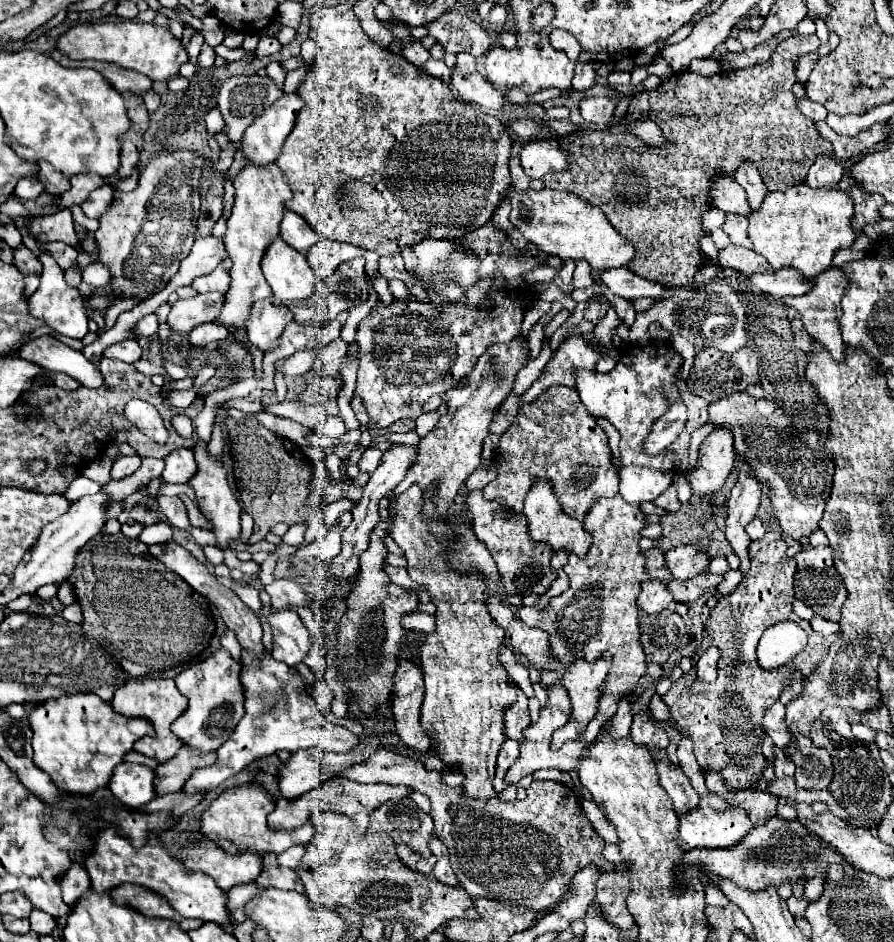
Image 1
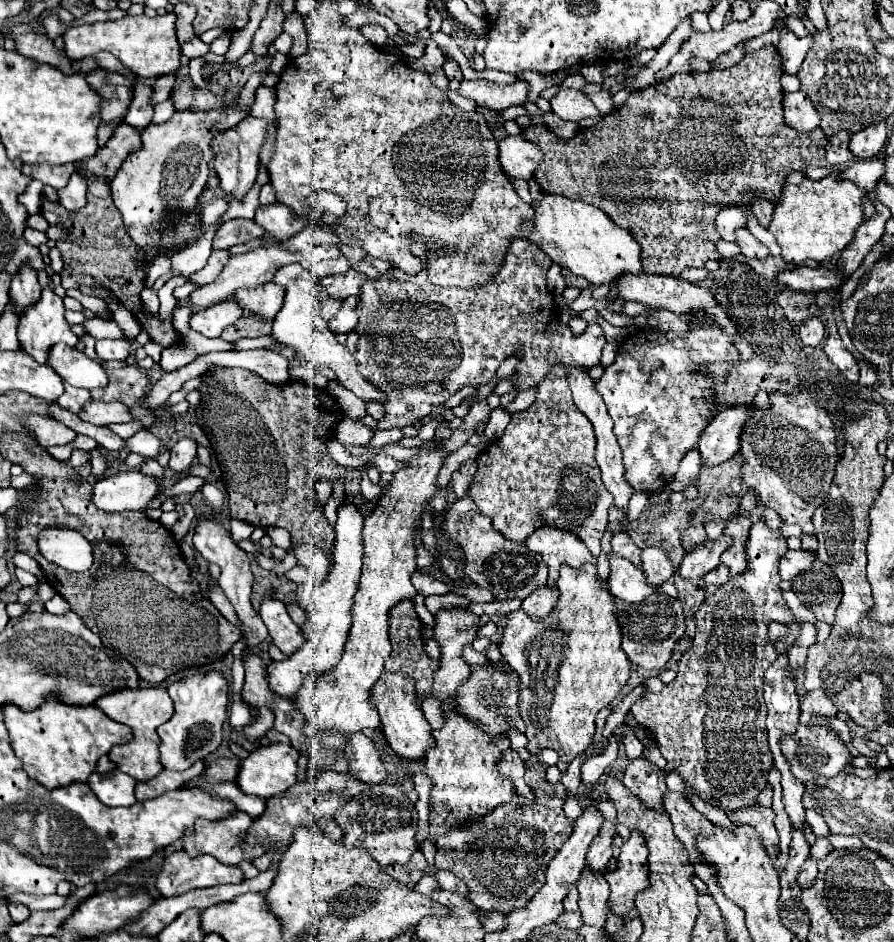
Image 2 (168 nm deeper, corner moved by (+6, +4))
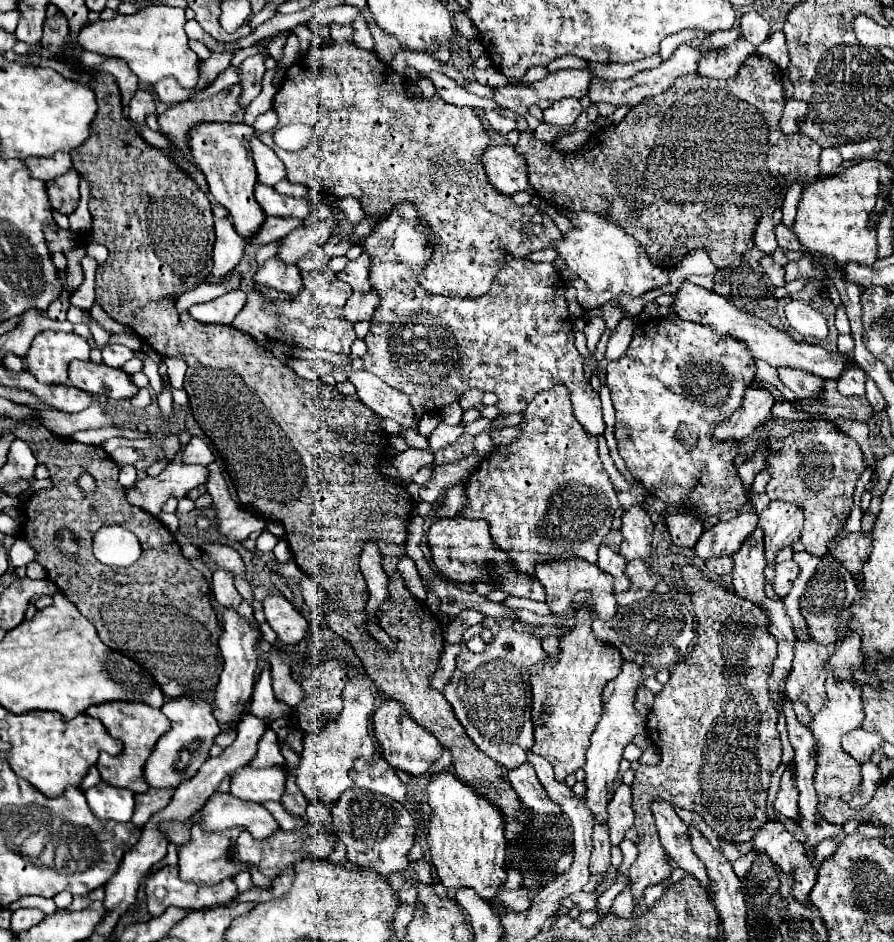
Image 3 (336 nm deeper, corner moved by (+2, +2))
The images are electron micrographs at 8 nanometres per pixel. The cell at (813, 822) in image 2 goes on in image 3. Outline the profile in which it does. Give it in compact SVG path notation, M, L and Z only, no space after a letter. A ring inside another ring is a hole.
M832 838L822 840L822 842L816 846L816 850L814 850L814 858L818 860L818 864L820 864L824 858L830 858L830 856L834 854L836 846L838 846L838 842L836 842L836 840L832 840Z

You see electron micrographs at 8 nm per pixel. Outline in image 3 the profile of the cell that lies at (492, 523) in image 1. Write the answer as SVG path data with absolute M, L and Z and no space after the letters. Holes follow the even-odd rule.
M462 516L454 518L440 518L434 520L434 524L428 530L428 546L432 552L432 560L438 568L438 572L452 580L452 582L486 582L492 588L500 588L512 596L520 598L532 598L536 602L544 602L546 592L542 584L534 578L526 578L514 570L514 566L508 560L508 554L498 550L492 544L488 524L484 520L468 520Z

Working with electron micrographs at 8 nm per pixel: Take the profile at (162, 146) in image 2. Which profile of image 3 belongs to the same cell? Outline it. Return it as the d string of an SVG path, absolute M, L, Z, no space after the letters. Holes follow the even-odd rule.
M234 84L202 102L192 102L192 100L186 100L186 102L178 102L174 106L170 106L164 114L158 116L158 122L162 126L162 132L170 138L170 142L174 144L172 150L180 152L180 160L178 166L184 168L184 170L192 170L192 164L184 164L190 160L190 148L188 144L182 144L182 136L194 126L194 124L200 124L200 122L234 122L234 120L244 120L244 108L238 106L238 96L240 96L240 86Z

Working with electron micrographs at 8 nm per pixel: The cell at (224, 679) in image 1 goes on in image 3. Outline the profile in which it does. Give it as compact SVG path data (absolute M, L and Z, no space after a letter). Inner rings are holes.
M182 696L178 700L168 700L162 706L164 716L170 720L170 730L158 740L158 746L148 756L144 766L144 780L154 788L178 788L178 784L190 780L196 770L208 760L208 750L214 738L220 734L218 722L212 716L212 704L196 696Z

